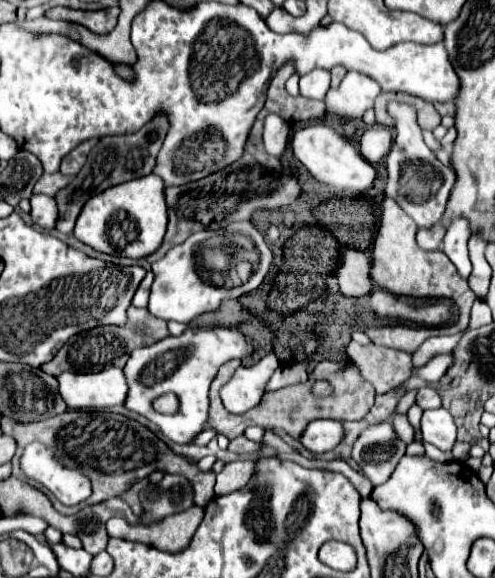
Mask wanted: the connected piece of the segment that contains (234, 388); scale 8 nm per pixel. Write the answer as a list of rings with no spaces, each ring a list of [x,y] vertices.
[[[267,353],[261,361],[248,368],[239,368],[237,376],[220,389],[221,401],[229,413],[245,413],[261,401],[265,385],[279,367],[275,353]]]

